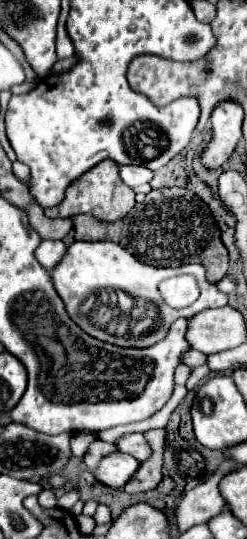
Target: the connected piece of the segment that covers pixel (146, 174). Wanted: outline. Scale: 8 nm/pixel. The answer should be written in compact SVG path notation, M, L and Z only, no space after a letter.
M121 166L121 180L129 188L151 182L151 176L153 176L153 172L149 168L143 168L143 166Z

